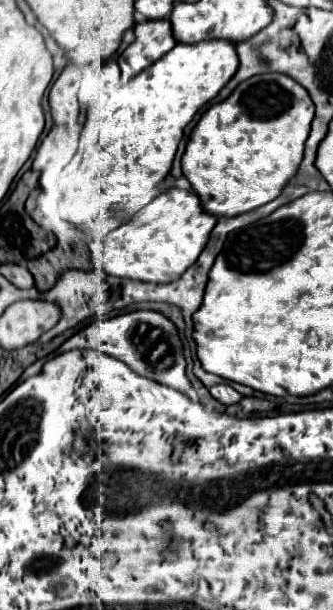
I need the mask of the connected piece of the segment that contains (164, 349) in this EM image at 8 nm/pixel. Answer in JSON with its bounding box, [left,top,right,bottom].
[18,311,190,393]

